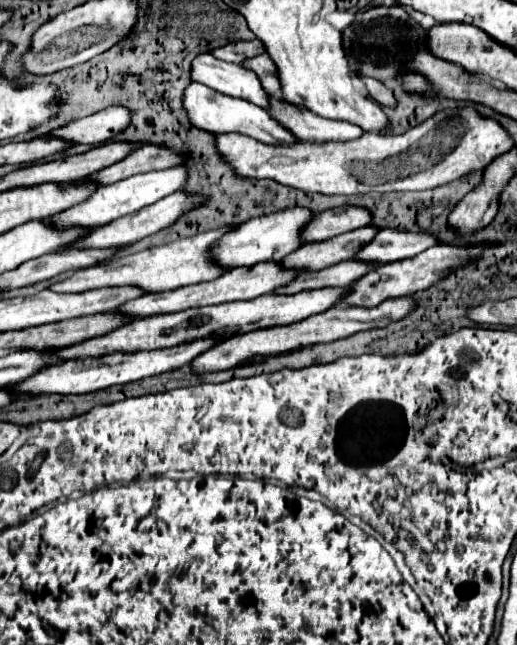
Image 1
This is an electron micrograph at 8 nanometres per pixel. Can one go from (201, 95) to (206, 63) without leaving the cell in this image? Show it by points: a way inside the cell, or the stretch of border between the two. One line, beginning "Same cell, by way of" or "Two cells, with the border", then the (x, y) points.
Two cells, with the border (192, 81), (204, 84), (221, 94), (252, 102), (268, 111)

